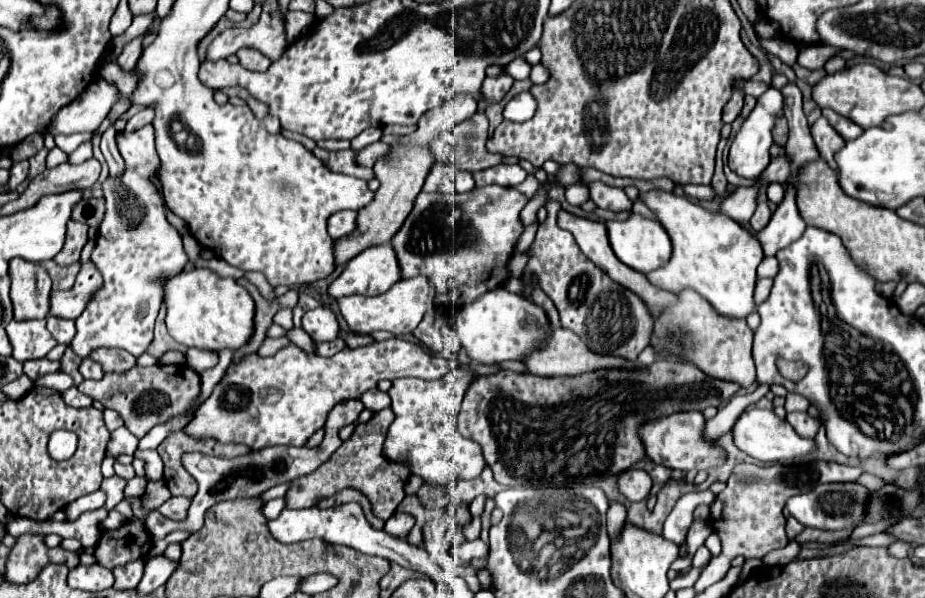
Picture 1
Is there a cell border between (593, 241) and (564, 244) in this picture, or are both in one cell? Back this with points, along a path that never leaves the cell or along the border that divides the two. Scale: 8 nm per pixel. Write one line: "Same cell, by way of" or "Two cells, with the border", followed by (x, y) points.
Two cells, with the border (562, 209), (557, 215), (559, 227), (573, 234), (579, 249), (599, 269), (605, 271), (613, 281), (634, 291), (645, 302)

